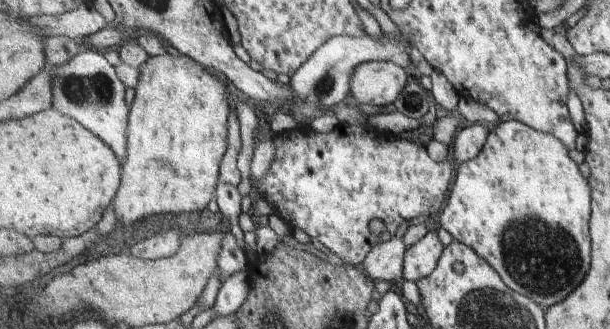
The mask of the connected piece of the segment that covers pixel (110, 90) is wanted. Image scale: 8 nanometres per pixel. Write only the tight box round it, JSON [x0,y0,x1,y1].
[52,48,132,163]

